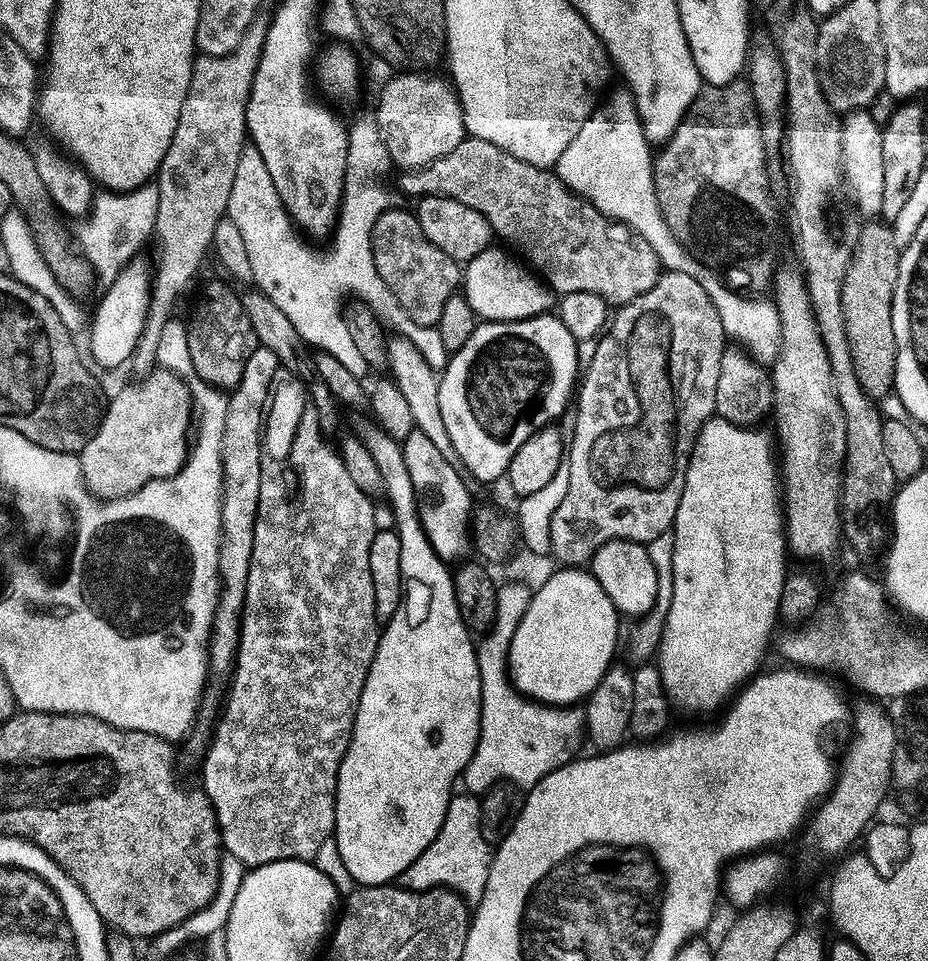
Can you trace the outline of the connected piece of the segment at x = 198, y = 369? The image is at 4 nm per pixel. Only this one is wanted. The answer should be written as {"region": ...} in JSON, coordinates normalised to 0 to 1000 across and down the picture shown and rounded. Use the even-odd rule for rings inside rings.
{"region":[[[237,291],[226,292],[218,302],[222,310],[213,317],[202,336],[202,354],[207,379],[212,391],[230,402],[240,406],[249,406],[260,395],[265,377],[269,369],[279,362],[274,339],[265,327],[260,307],[252,304],[244,294]],[[244,343],[256,343],[261,350],[261,366],[256,370],[244,368]]]}

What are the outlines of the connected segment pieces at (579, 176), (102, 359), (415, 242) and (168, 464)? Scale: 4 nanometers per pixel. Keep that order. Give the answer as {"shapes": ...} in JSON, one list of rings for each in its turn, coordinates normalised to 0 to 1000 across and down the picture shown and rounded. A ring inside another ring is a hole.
{"shapes":[[[[668,89],[665,96],[658,96],[643,107],[636,123],[627,127],[625,140],[631,146],[634,142],[634,154],[625,154],[625,146],[614,148],[614,152],[606,156],[606,164],[601,164],[597,172],[599,182],[615,200],[621,200],[637,210],[655,228],[667,229],[696,252],[700,252],[700,260],[707,262],[712,276],[719,282],[738,283],[744,285],[744,289],[751,291],[769,315],[774,329],[778,332],[781,349],[786,353],[791,352],[790,355],[819,379],[834,379],[842,362],[842,329],[835,315],[786,300],[770,282],[760,279],[747,263],[731,252],[722,235],[718,235],[718,231],[711,226],[711,215],[703,188],[705,158],[694,142],[694,132],[683,102],[672,89]]],[[[154,270],[141,271],[125,290],[115,297],[112,309],[108,312],[108,317],[103,320],[103,330],[98,330],[99,347],[95,350],[95,362],[99,365],[99,370],[112,383],[125,383],[129,378],[137,376],[147,362],[149,352],[155,342],[155,332],[159,326],[159,309],[162,307],[162,279],[153,273]]],[[[423,214],[412,222],[405,232],[401,259],[407,285],[429,310],[431,317],[442,327],[447,337],[468,339],[476,331],[481,310],[492,307],[498,296],[498,279],[492,271],[474,260],[456,242],[447,220]]],[[[175,381],[164,384],[152,395],[154,395],[149,404],[144,400],[138,400],[131,403],[121,414],[115,427],[113,425],[110,436],[105,442],[103,452],[95,458],[89,468],[85,470],[84,478],[88,485],[88,498],[89,504],[94,508],[97,514],[103,516],[105,519],[109,519],[113,522],[119,520],[129,520],[131,517],[139,516],[142,513],[147,513],[149,509],[155,504],[162,503],[164,499],[178,499],[179,496],[185,496],[188,493],[194,491],[195,485],[198,484],[198,480],[203,476],[203,459],[200,460],[200,452],[203,450],[203,432],[207,433],[208,414],[204,407],[202,407],[202,401],[199,395],[184,384],[179,384]]]]}

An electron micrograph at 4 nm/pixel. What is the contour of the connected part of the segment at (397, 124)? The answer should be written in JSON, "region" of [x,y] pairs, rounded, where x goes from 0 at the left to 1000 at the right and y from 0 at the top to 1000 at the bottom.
{"region":[[[435,73],[415,89],[409,96],[409,109],[403,113],[416,156],[420,156],[423,172],[431,177],[458,175],[463,169],[485,160],[494,148],[502,145],[500,136],[500,116],[496,112],[496,101],[491,99],[488,88],[482,82],[473,83],[470,77],[458,77],[453,73]]]}

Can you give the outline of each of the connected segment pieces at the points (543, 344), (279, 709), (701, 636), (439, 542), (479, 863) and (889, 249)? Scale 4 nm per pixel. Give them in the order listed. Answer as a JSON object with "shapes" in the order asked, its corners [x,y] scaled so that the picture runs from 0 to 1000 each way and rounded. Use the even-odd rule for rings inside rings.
{"shapes":[[[[587,327],[570,333],[514,336],[511,348],[506,348],[506,356],[484,369],[483,380],[472,391],[472,422],[476,426],[476,439],[481,439],[481,452],[496,475],[496,483],[504,486],[513,498],[534,499],[538,495],[540,498],[558,464],[580,446],[605,436],[614,424],[627,383],[621,362],[623,356],[614,343],[606,339],[602,328]]],[[[323,394],[308,395],[296,401],[284,434],[284,447],[280,455],[282,468],[282,506],[278,510],[278,533],[274,543],[274,572],[269,581],[269,595],[265,601],[263,636],[259,638],[259,670],[254,674],[254,689],[248,700],[250,717],[246,720],[246,734],[240,734],[232,750],[233,763],[223,771],[220,787],[220,813],[218,819],[233,845],[237,856],[239,882],[245,890],[256,893],[264,901],[279,901],[301,895],[339,896],[343,880],[359,869],[362,861],[362,815],[369,789],[381,760],[390,714],[407,676],[412,650],[403,639],[403,605],[399,602],[399,564],[407,552],[402,521],[381,506],[373,491],[365,469],[352,462],[346,450],[343,431],[335,416],[333,401]]],[[[768,432],[766,437],[763,437],[756,443],[756,447],[752,452],[750,462],[746,466],[746,472],[741,477],[741,488],[739,489],[738,506],[735,510],[735,518],[731,522],[731,531],[728,532],[728,542],[724,544],[722,557],[724,559],[724,567],[726,568],[726,576],[724,578],[724,625],[722,626],[722,635],[716,644],[716,659],[711,665],[711,672],[709,675],[709,694],[711,696],[711,704],[716,711],[716,716],[720,719],[720,727],[725,734],[728,733],[733,737],[738,737],[741,741],[767,741],[770,737],[779,738],[792,725],[794,719],[802,715],[811,703],[820,698],[821,692],[819,690],[823,687],[823,682],[830,678],[830,667],[833,665],[834,657],[832,652],[838,649],[838,642],[841,639],[841,623],[843,622],[843,614],[845,613],[845,606],[847,602],[847,594],[845,595],[845,579],[847,580],[847,559],[845,557],[846,540],[843,536],[843,499],[838,494],[838,479],[832,476],[832,462],[834,466],[834,458],[831,453],[827,454],[823,450],[815,450],[809,444],[797,444],[789,442],[784,438],[780,438],[776,433]]],[[[450,446],[432,459],[432,466],[442,502],[446,505],[453,545],[464,570],[482,587],[499,584],[503,580],[501,578],[509,572],[506,546],[511,523],[509,524],[509,516],[494,491],[496,489],[477,476],[472,464]]],[[[509,826],[499,827],[488,827],[481,843],[481,851],[476,855],[476,864],[472,864],[468,876],[463,876],[463,880],[459,880],[459,884],[455,884],[455,889],[450,889],[450,893],[446,893],[442,901],[438,901],[438,905],[429,914],[430,923],[447,928],[483,924],[496,931],[505,943],[516,941],[522,933],[524,914],[528,914],[532,887],[524,872],[519,872],[516,831]]],[[[940,227],[927,237],[916,277],[907,298],[908,335],[920,374],[921,389],[936,413],[950,416],[964,401],[967,353],[962,337],[962,306],[967,298],[972,258],[963,249],[962,236]]]]}

